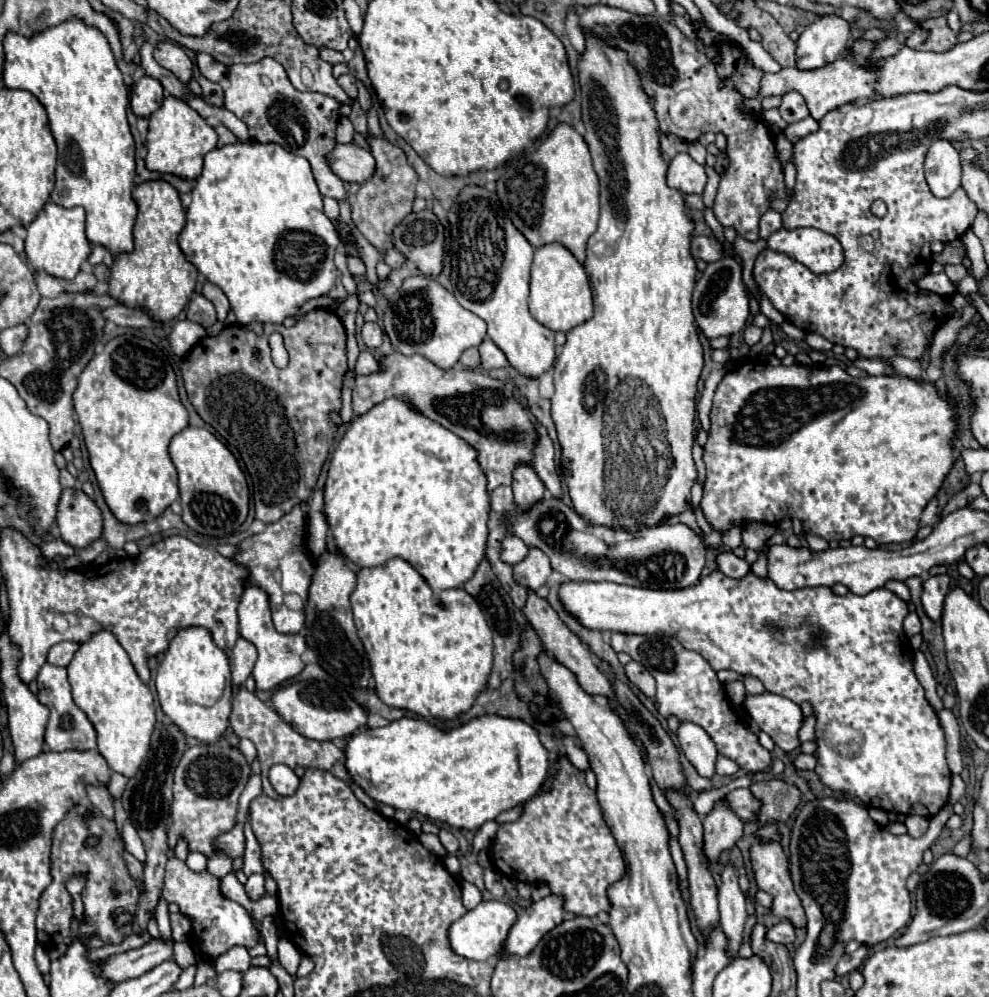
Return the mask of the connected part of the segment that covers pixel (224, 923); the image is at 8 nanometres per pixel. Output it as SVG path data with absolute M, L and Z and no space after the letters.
M171 858L165 866L163 898L167 902L175 902L181 912L193 920L193 940L201 956L213 960L227 952L231 946L249 948L249 912L241 908L241 904L223 898L219 892L219 880L209 872L195 874L187 868L185 862Z

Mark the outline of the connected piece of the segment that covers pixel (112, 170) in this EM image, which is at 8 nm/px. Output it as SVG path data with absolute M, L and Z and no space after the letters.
M67 20L59 26L35 34L31 40L19 34L5 36L5 68L3 82L7 88L29 90L45 106L51 132L59 148L57 178L51 200L63 208L81 206L87 214L87 240L91 246L103 246L111 254L133 252L133 224L137 216L137 202L133 200L135 178L135 142L127 124L129 92L123 76L115 64L107 38L97 28L85 26L81 20Z

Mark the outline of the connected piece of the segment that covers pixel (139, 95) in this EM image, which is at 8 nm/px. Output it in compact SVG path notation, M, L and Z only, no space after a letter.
M151 76L139 78L131 92L131 110L135 112L135 116L143 118L151 116L161 106L161 102L163 102L161 82Z

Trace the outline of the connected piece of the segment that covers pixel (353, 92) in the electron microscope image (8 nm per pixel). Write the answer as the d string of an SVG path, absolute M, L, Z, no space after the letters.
M349 74L339 76L339 78L337 78L337 84L339 84L347 94L349 94L351 100L357 98L357 84L355 84L355 78L353 78L353 76L349 76Z

